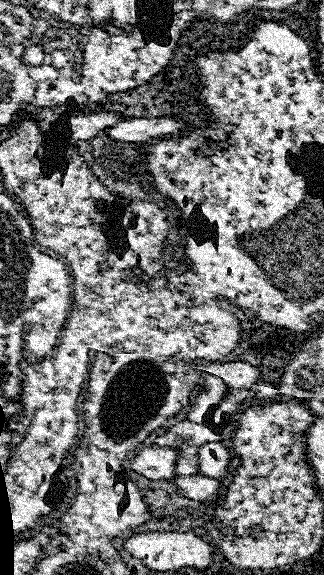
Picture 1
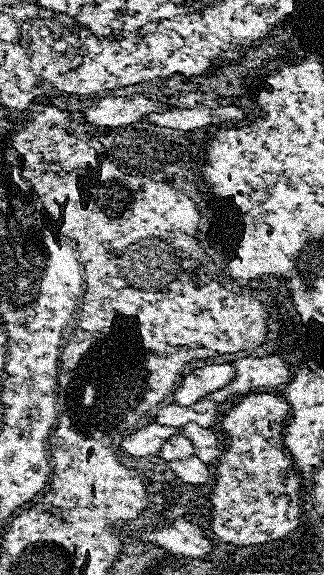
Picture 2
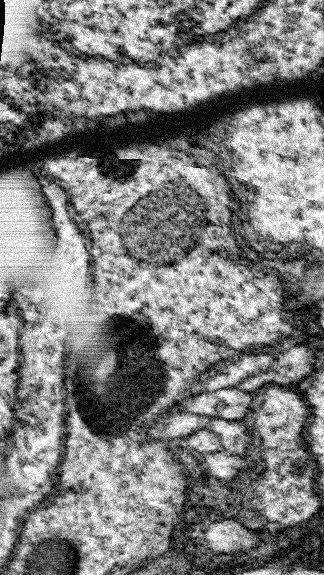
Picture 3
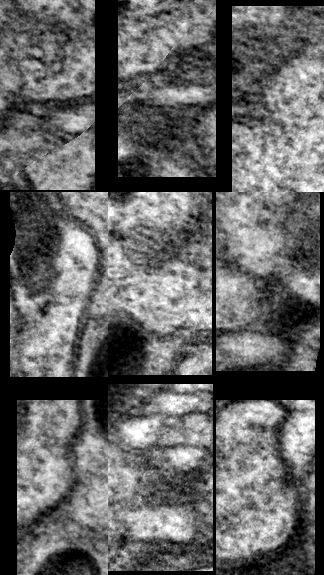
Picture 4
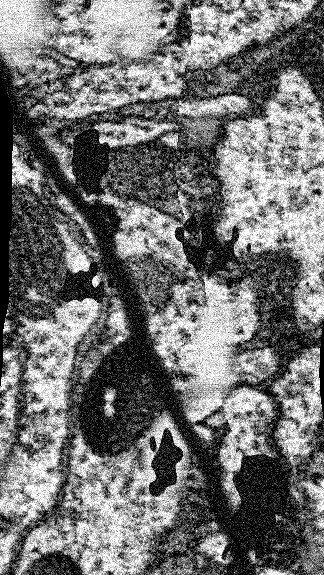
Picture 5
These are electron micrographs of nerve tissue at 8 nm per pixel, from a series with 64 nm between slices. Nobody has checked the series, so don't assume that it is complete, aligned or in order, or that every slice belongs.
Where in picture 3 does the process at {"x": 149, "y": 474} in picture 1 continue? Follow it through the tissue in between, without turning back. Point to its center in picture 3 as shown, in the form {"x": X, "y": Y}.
{"x": 182, "y": 425}

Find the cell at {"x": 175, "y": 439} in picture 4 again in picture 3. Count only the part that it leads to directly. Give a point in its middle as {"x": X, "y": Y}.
{"x": 203, "y": 441}

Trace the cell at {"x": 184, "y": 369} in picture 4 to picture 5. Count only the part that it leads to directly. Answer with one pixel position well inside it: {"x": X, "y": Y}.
{"x": 196, "y": 409}

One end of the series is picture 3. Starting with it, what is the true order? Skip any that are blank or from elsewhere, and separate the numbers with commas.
3, 5, 2, 4, 1

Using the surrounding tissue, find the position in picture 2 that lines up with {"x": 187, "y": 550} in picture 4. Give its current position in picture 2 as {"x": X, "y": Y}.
{"x": 182, "y": 563}

